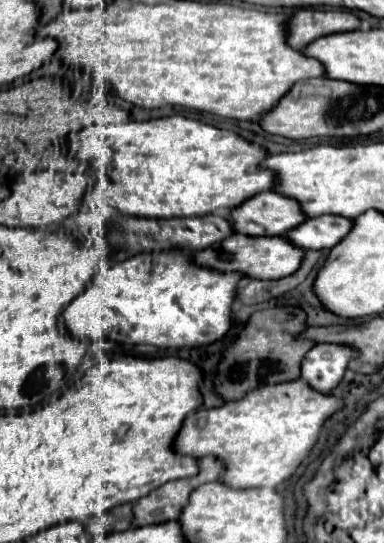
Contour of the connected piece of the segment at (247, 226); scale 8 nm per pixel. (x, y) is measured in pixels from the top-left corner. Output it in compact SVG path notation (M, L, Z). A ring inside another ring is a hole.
M274 191L258 193L230 211L232 231L250 237L280 237L302 221L306 219L296 201Z

